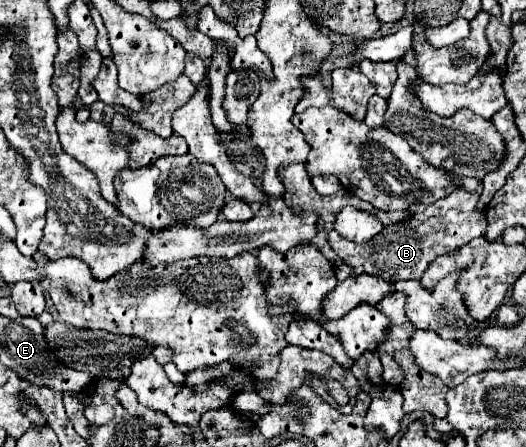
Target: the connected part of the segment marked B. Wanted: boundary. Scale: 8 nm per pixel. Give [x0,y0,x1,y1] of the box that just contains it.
[328,178,486,282]

